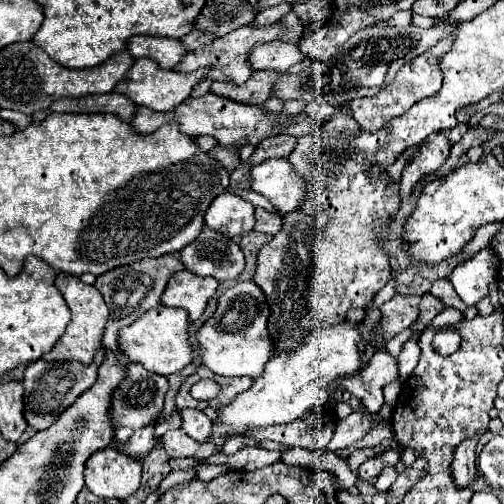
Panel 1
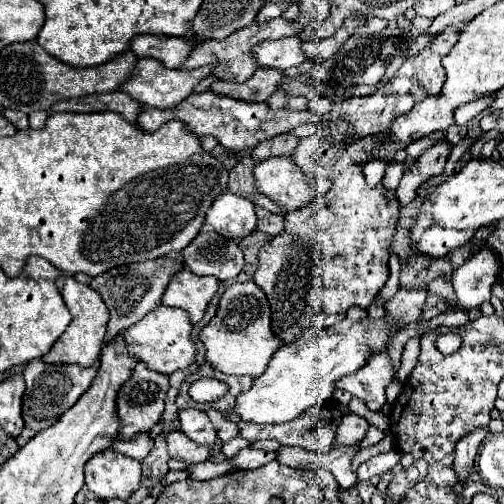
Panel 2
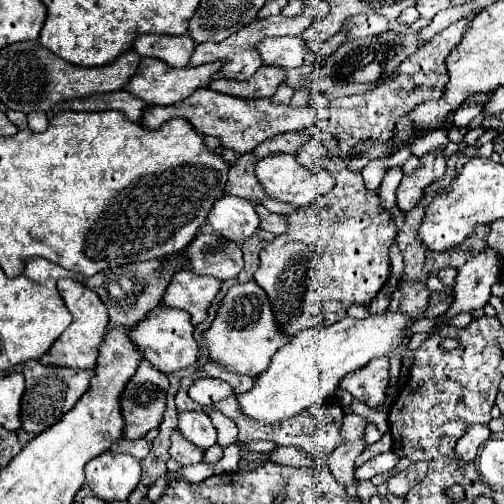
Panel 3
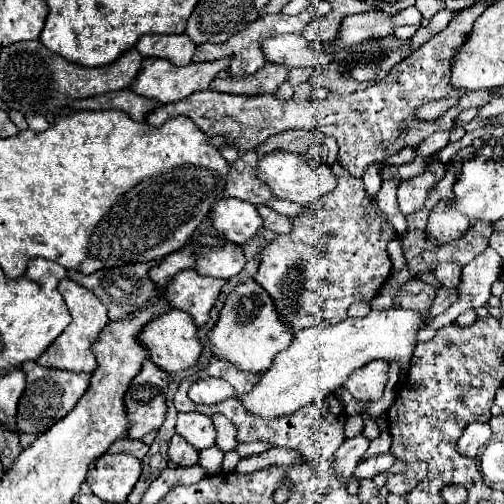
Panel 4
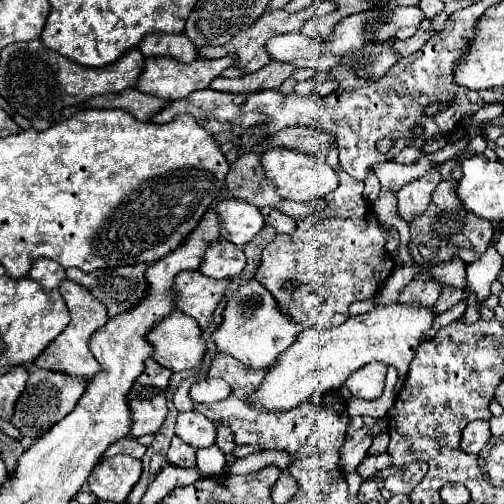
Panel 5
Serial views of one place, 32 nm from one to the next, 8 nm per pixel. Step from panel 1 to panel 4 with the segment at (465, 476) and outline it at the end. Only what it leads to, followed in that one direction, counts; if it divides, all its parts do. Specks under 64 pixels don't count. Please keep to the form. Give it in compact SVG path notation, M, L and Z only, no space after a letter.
M472 422L472 424L468 424L462 438L458 440L460 454L472 456L472 458L478 456L478 448L484 446L490 438L492 438L492 432L490 432L488 422Z

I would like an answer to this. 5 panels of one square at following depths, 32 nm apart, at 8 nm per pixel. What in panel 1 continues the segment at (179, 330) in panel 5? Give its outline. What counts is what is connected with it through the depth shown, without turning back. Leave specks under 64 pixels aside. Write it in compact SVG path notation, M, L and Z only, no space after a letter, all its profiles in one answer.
M160 304L152 312L140 316L140 320L130 324L128 328L120 330L118 342L132 362L140 362L144 364L146 370L152 370L156 374L170 376L174 372L180 372L192 362L192 346L188 342L188 330L190 330L188 312L184 312L182 308L168 308Z

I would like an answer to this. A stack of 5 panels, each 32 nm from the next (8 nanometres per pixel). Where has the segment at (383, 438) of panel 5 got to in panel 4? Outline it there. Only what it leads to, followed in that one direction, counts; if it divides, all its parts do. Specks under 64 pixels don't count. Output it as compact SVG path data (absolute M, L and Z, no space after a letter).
M382 432L376 440L372 440L372 442L370 442L370 448L366 450L366 454L364 454L364 458L362 458L362 460L370 458L370 456L378 456L378 454L388 452L388 450L390 450L390 442L392 442L392 438L388 436L388 432Z

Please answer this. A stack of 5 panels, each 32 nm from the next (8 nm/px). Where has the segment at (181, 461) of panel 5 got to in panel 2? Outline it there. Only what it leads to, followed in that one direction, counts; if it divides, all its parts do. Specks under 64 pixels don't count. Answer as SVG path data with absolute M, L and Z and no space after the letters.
M174 430L168 434L168 452L170 458L188 462L188 464L196 464L196 462L204 462L208 460L208 452L212 446L204 448L198 444L192 444L192 440L188 440L180 430Z

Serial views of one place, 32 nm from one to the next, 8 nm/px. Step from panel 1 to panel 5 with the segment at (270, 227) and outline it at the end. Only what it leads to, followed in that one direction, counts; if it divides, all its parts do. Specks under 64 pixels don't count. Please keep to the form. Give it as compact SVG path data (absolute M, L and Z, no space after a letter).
M262 208L260 210L262 214L264 214L264 220L266 220L266 224L270 224L270 226L274 226L280 234L282 232L294 232L296 230L296 218L292 218L292 216L286 216L284 212L280 212L280 210L274 210L274 208Z

